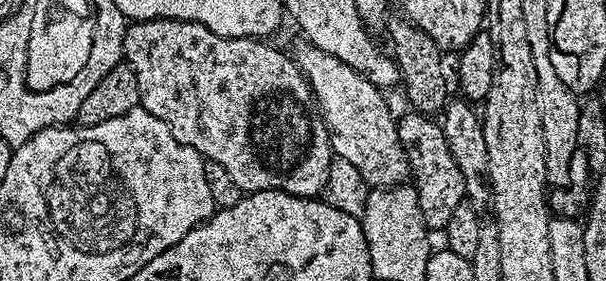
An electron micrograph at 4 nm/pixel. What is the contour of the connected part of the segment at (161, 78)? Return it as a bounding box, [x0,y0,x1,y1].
[122,19,335,199]

